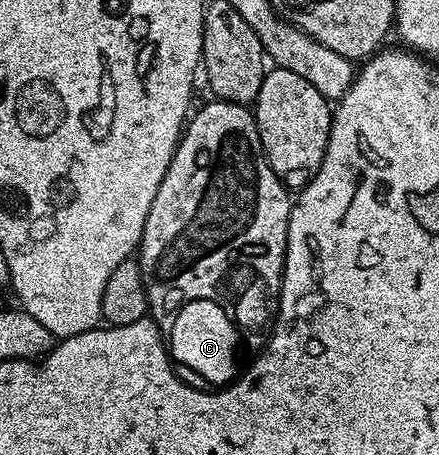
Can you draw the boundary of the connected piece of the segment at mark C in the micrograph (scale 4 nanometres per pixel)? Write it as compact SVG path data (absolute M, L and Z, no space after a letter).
M188 301L182 309L175 311L168 332L169 357L179 367L182 365L198 374L210 386L229 385L237 377L240 370L238 350L242 336L216 301Z

